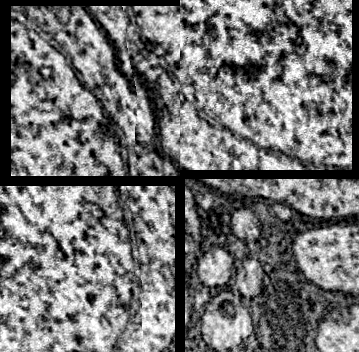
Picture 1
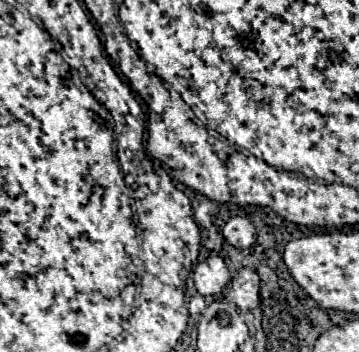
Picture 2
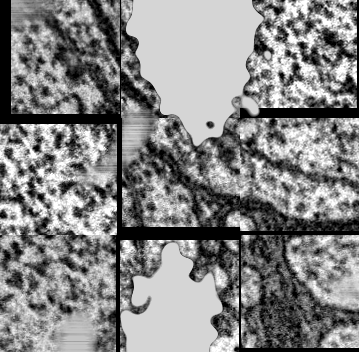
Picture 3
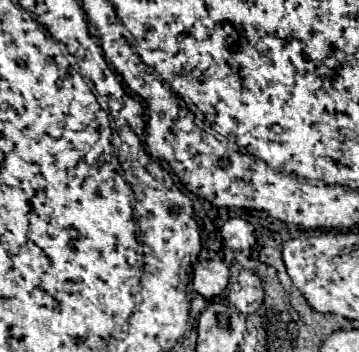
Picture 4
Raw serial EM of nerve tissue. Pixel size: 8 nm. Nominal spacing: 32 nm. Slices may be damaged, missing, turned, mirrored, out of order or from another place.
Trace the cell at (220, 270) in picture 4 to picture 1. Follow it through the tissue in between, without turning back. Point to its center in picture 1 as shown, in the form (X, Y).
(215, 268)

